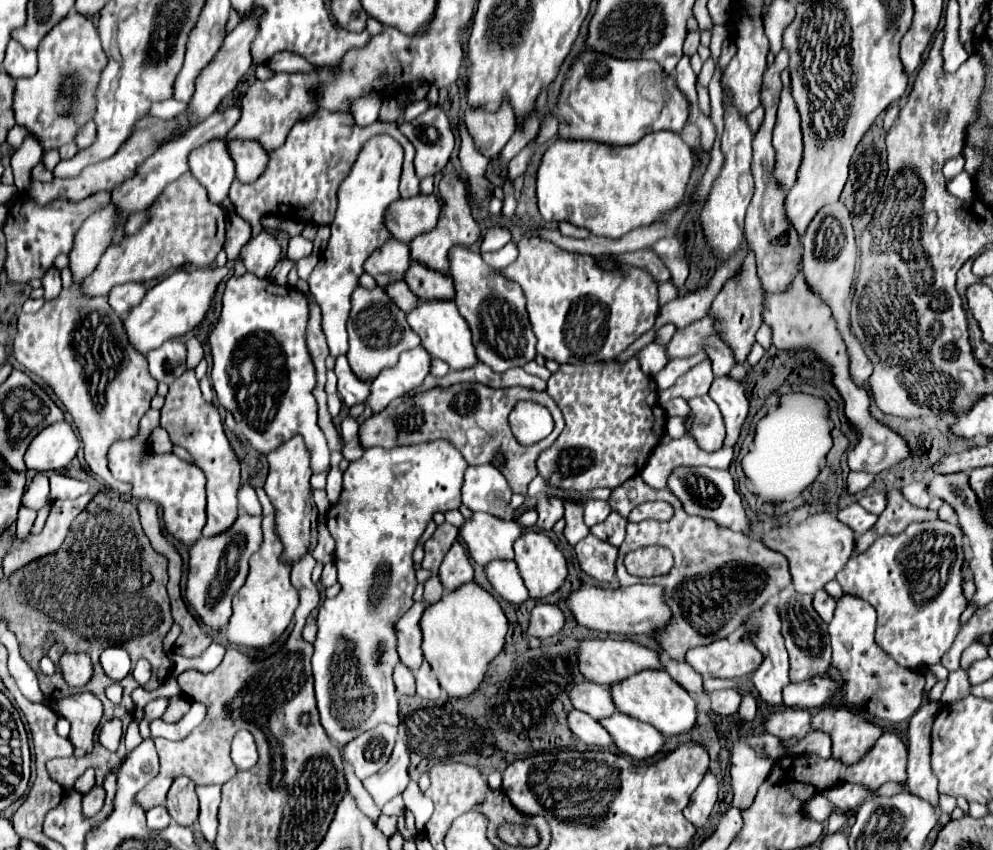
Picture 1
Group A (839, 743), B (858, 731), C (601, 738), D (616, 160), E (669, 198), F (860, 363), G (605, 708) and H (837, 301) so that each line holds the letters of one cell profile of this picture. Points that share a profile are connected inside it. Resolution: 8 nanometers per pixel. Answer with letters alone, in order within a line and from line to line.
A B
C
D E
F H
G

